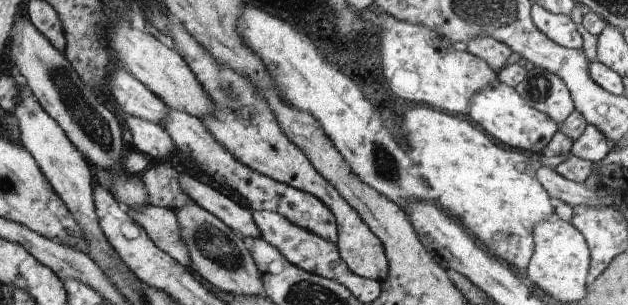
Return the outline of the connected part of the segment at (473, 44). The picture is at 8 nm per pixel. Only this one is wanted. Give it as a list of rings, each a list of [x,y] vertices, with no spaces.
[[[477,37],[467,42],[467,52],[485,61],[495,74],[499,74],[507,65],[512,55],[511,49],[502,42],[491,37]]]

